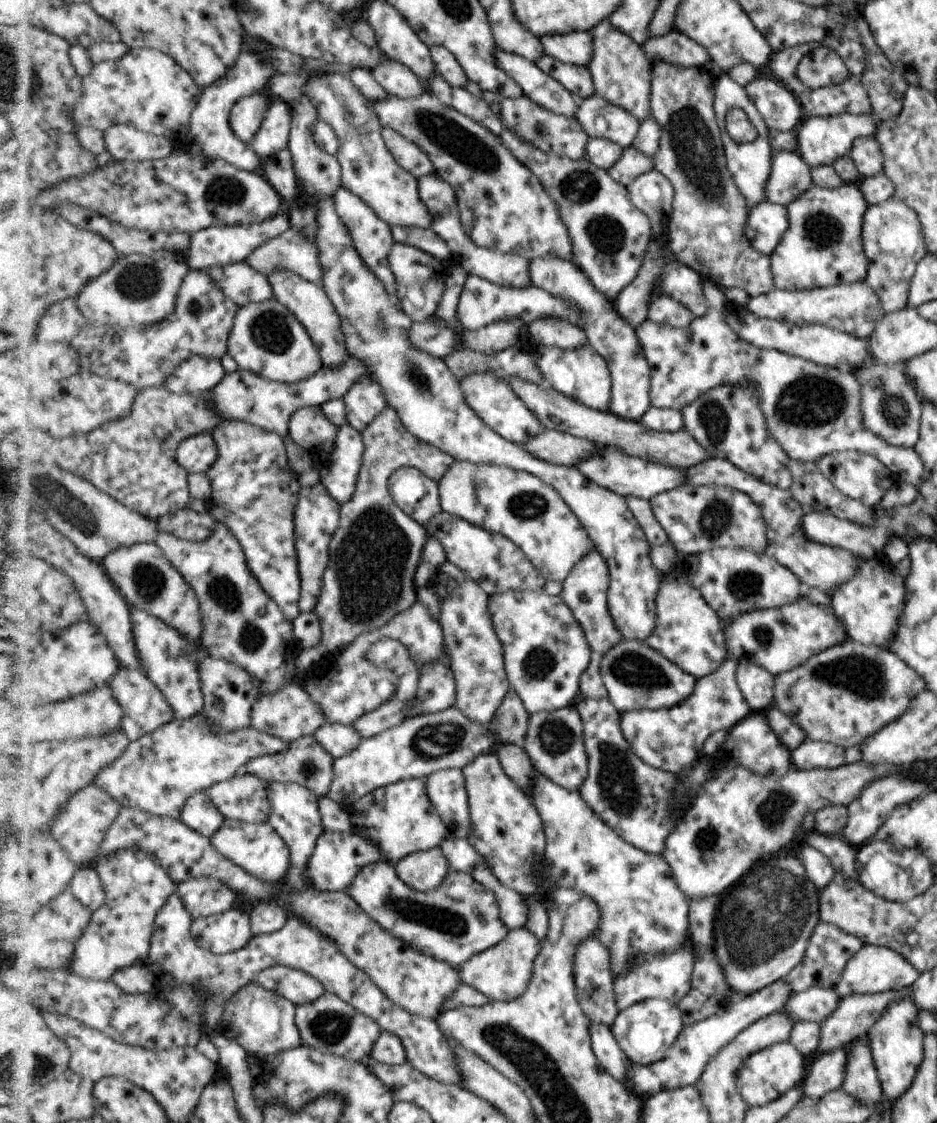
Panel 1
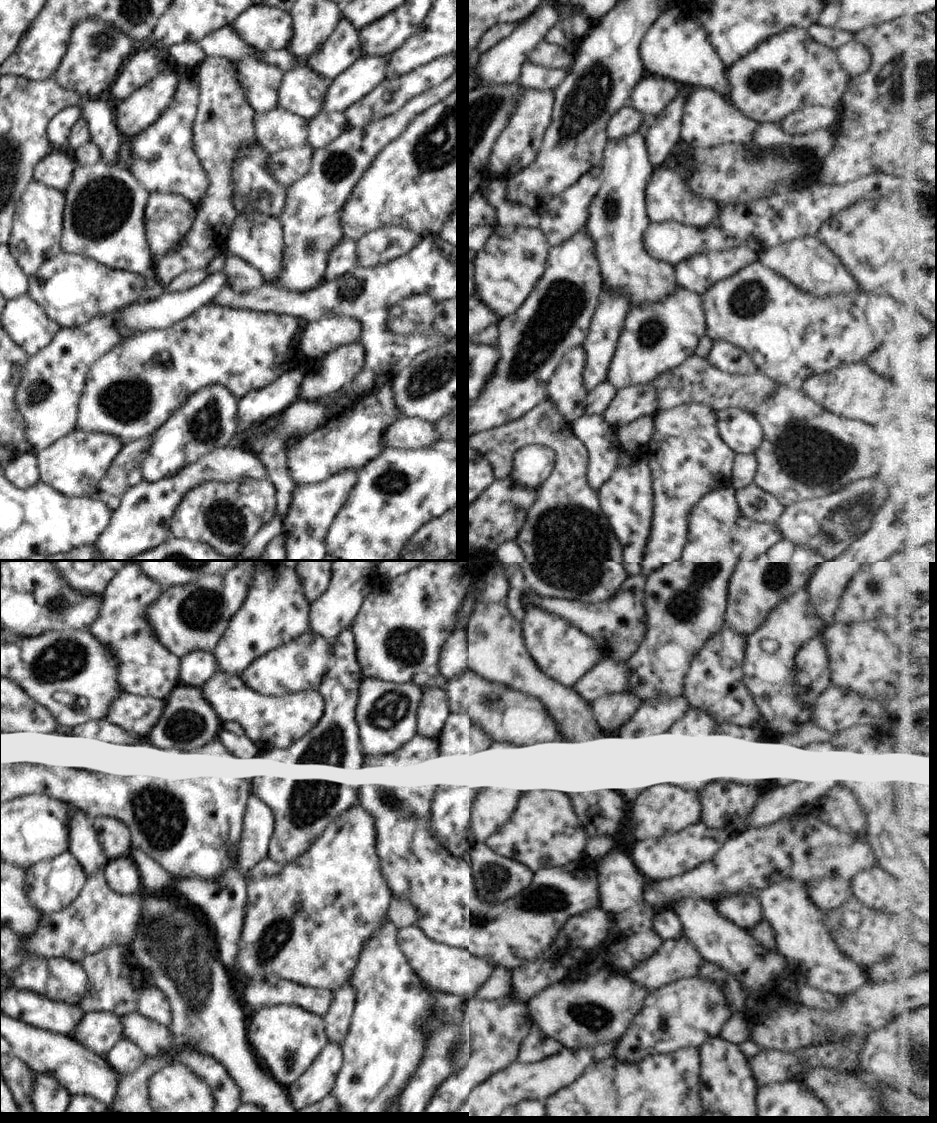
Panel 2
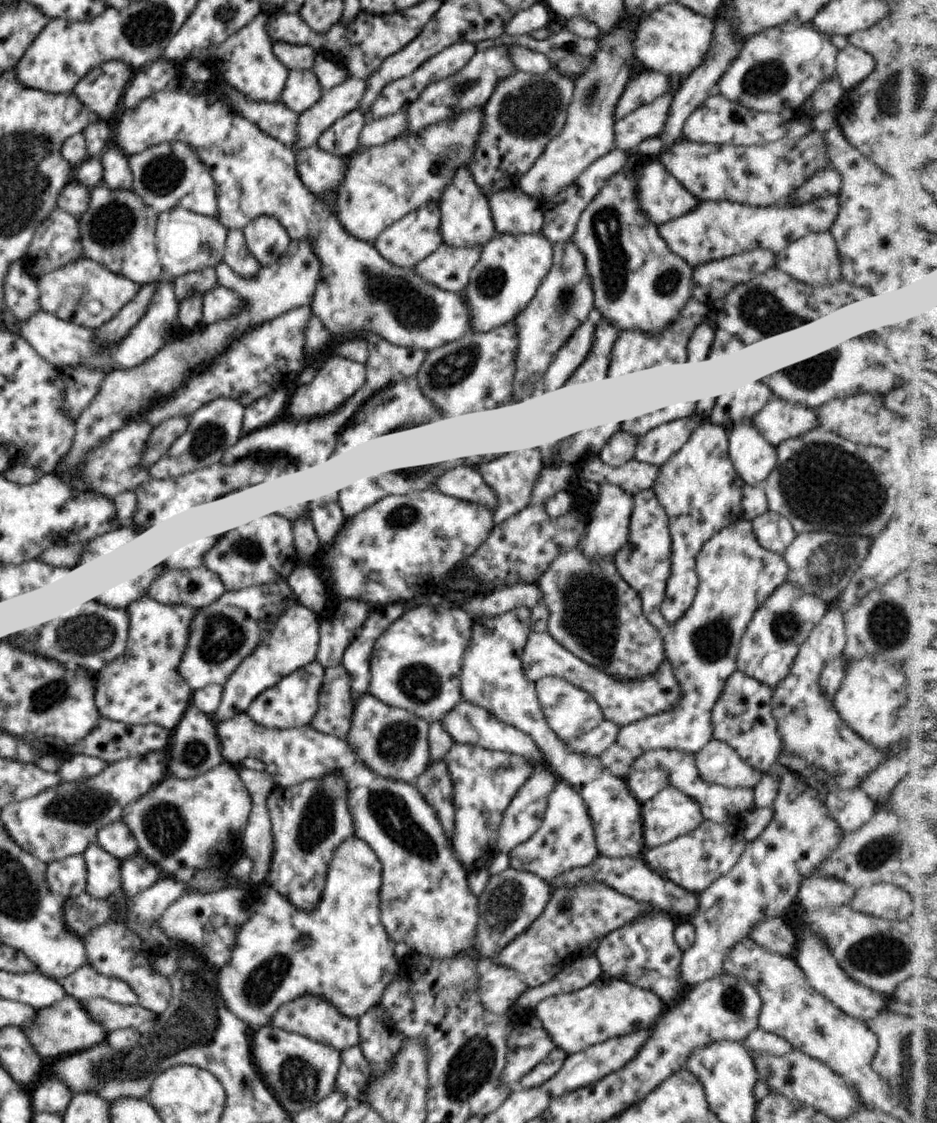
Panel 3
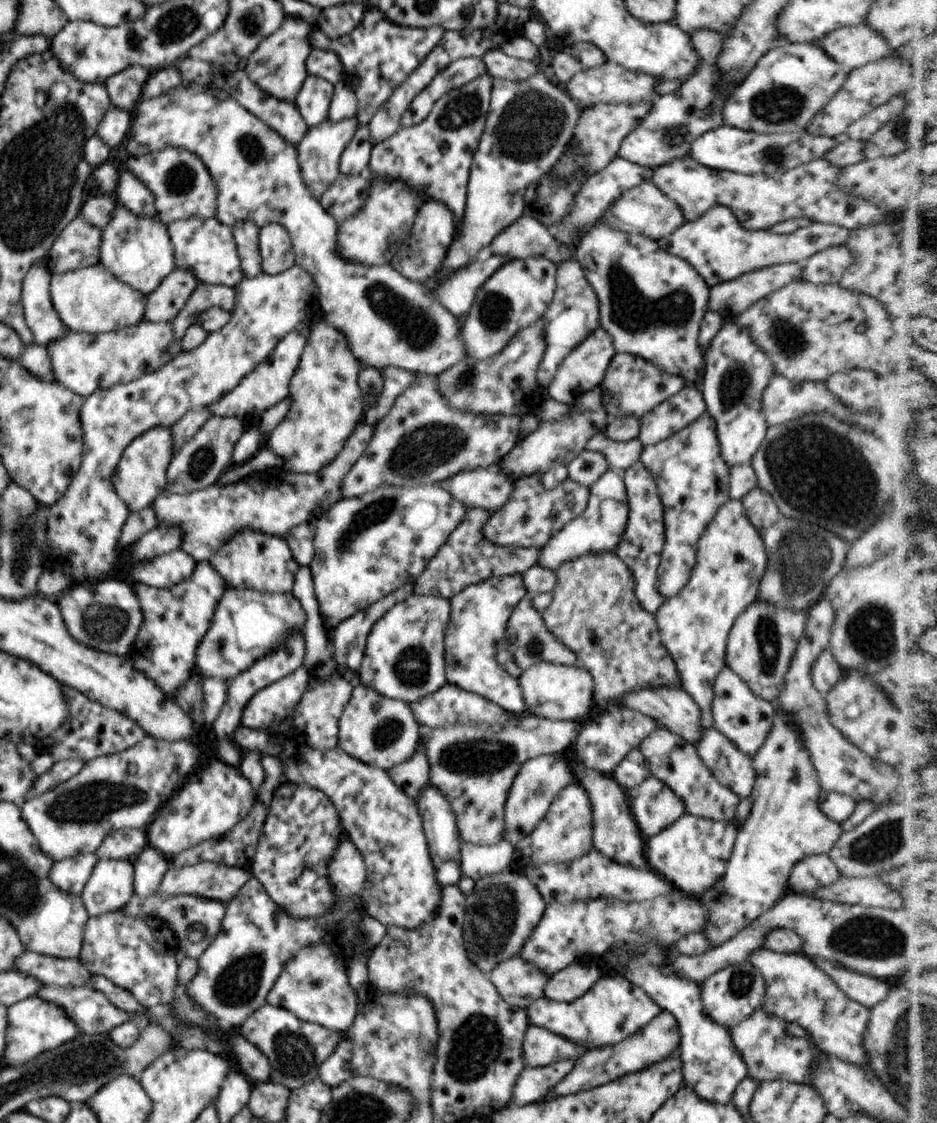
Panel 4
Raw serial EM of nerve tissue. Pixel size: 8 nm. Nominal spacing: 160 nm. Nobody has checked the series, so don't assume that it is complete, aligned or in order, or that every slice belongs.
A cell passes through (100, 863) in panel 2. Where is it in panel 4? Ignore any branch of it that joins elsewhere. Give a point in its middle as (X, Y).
(111, 887)

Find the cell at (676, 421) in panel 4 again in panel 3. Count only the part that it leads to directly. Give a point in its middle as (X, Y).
(659, 446)

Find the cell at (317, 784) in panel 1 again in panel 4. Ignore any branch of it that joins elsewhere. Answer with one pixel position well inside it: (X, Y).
(727, 762)

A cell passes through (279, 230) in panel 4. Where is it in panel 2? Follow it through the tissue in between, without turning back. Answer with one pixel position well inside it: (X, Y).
(259, 241)

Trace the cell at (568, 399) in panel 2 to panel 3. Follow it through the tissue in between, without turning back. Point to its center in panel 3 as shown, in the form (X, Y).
(569, 359)

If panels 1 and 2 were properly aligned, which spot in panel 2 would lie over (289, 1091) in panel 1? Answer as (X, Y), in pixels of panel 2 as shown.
(639, 1086)

